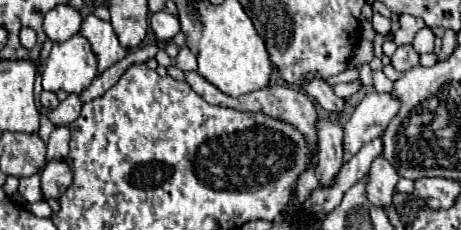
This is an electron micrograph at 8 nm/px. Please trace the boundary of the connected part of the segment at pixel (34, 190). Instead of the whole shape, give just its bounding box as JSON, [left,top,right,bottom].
[18,174,44,204]

